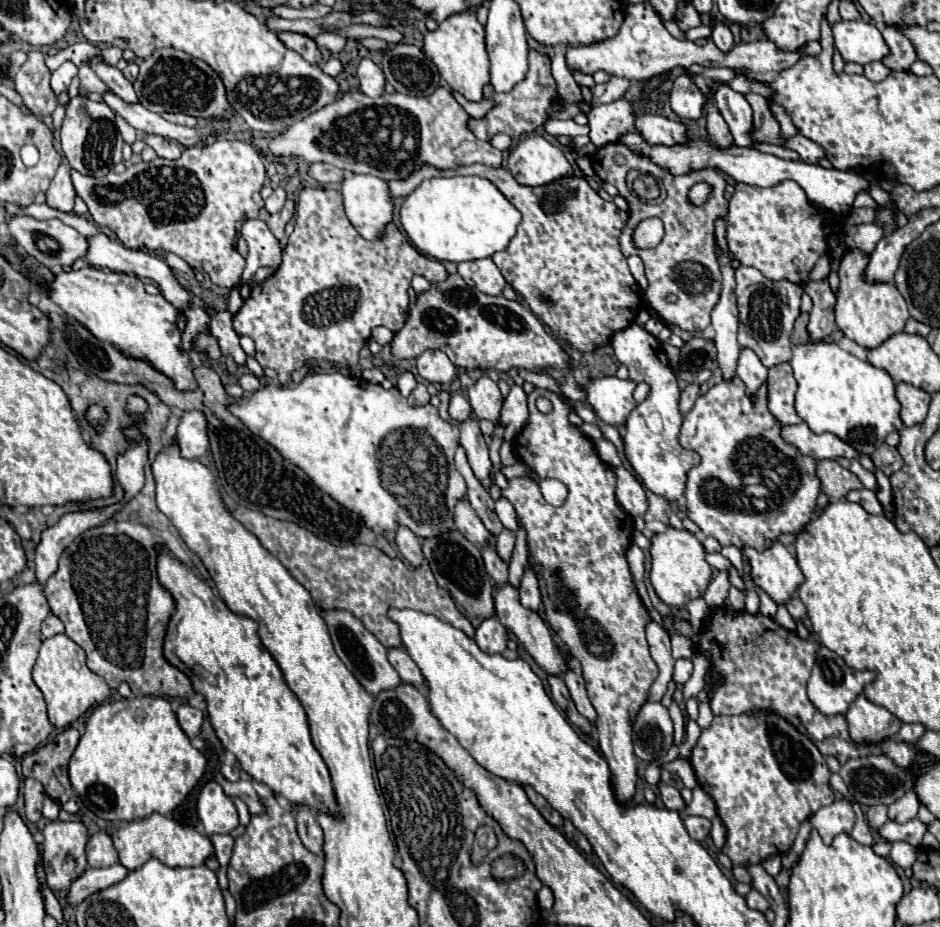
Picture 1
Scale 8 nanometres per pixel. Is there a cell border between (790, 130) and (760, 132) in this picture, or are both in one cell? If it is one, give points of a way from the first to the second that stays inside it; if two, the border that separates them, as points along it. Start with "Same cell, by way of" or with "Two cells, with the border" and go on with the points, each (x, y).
Two cells, with the border (770, 105), (774, 117), (779, 121), (780, 137), (784, 139), (784, 141)

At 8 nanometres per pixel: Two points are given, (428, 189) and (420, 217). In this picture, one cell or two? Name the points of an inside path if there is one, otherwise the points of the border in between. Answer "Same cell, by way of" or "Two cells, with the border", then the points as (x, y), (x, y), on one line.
Same cell, by way of (416, 216)

